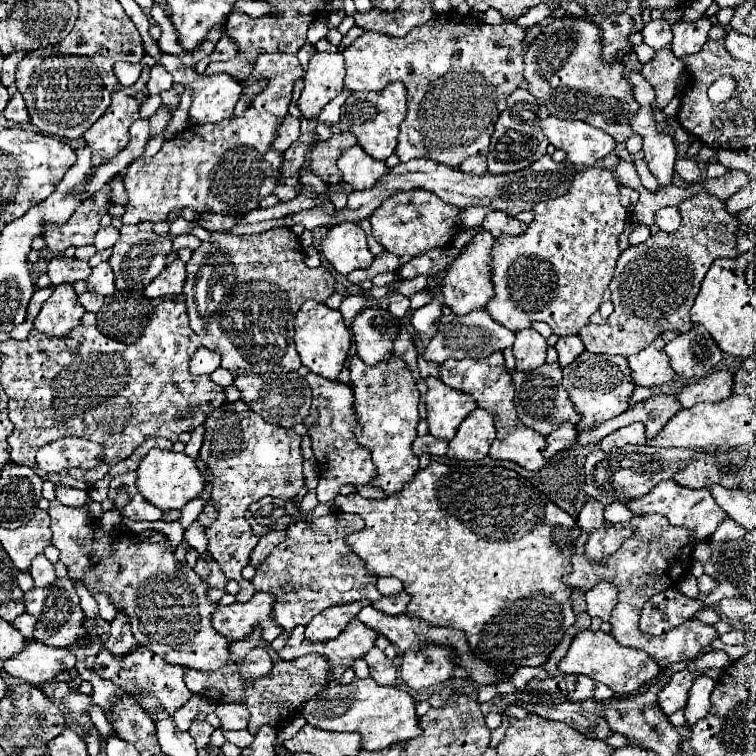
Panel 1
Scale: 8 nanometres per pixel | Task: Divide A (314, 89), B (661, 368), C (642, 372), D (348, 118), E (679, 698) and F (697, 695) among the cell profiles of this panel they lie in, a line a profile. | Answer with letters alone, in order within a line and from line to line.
A
B C
D
E
F

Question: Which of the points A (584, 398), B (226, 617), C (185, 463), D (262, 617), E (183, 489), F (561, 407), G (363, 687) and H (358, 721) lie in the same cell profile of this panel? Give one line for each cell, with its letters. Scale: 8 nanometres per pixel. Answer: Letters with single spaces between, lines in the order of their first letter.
A
B D
C E
F
G H

